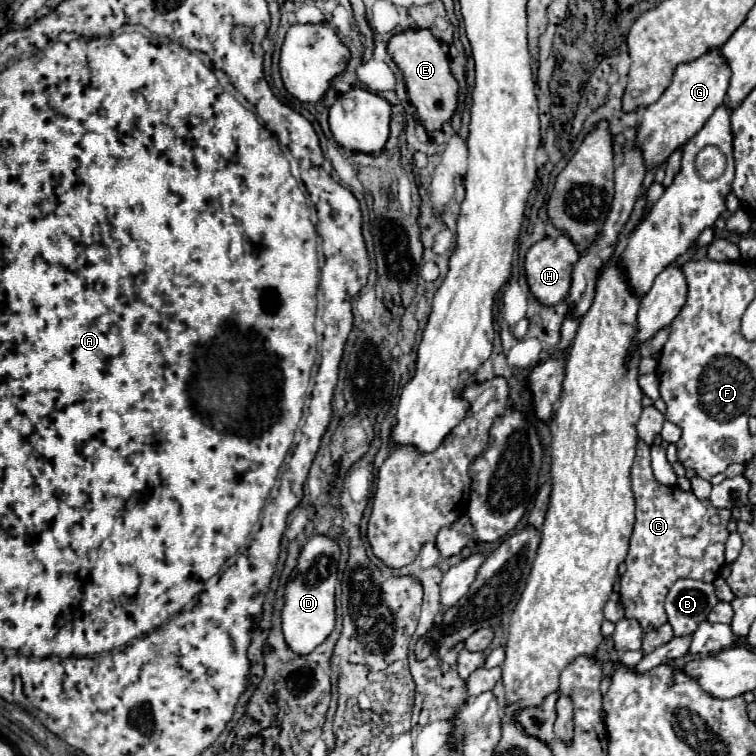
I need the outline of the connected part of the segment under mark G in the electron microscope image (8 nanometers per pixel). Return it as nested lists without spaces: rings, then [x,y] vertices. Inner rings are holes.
[[[711,49],[709,53],[705,53],[703,57],[691,61],[691,63],[683,63],[675,69],[673,73],[673,81],[671,85],[665,89],[665,93],[659,97],[657,103],[649,105],[637,125],[637,133],[635,133],[635,139],[633,139],[633,147],[641,151],[641,157],[643,157],[643,163],[647,169],[657,169],[659,165],[663,165],[667,161],[667,157],[675,151],[675,149],[681,149],[701,127],[703,123],[711,117],[711,113],[725,103],[725,93],[727,93],[727,85],[729,85],[729,77],[731,77],[731,71],[725,63],[725,59],[721,57],[721,51],[719,49]]]

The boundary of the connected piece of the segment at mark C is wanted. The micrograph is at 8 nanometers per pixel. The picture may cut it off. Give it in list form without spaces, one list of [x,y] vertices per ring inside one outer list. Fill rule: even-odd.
[[[637,441],[637,453],[631,467],[631,489],[635,497],[635,525],[629,539],[629,553],[625,557],[625,573],[621,575],[621,603],[625,609],[627,619],[637,619],[643,633],[657,629],[659,625],[667,623],[667,615],[663,609],[665,595],[671,585],[681,579],[699,579],[713,583],[719,577],[719,571],[725,563],[725,543],[729,537],[727,521],[731,517],[729,509],[715,509],[709,501],[699,501],[693,493],[685,493],[681,489],[659,485],[651,473],[651,459],[649,459],[649,445],[645,441]],[[717,515],[717,523],[709,523],[709,519]]]

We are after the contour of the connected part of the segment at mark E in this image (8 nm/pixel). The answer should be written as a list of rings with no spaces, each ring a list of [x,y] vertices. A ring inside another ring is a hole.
[[[407,29],[389,39],[387,51],[403,73],[409,101],[417,109],[425,129],[443,129],[457,107],[457,81],[449,71],[449,57],[441,51],[441,43],[429,29]]]

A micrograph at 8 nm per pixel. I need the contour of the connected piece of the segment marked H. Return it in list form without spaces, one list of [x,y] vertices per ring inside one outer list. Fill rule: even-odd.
[[[559,235],[557,239],[541,239],[535,245],[529,247],[525,253],[525,277],[527,285],[537,301],[543,301],[543,305],[555,305],[563,301],[571,287],[571,269],[573,263],[579,259],[579,251],[575,249],[573,241],[567,235]]]

